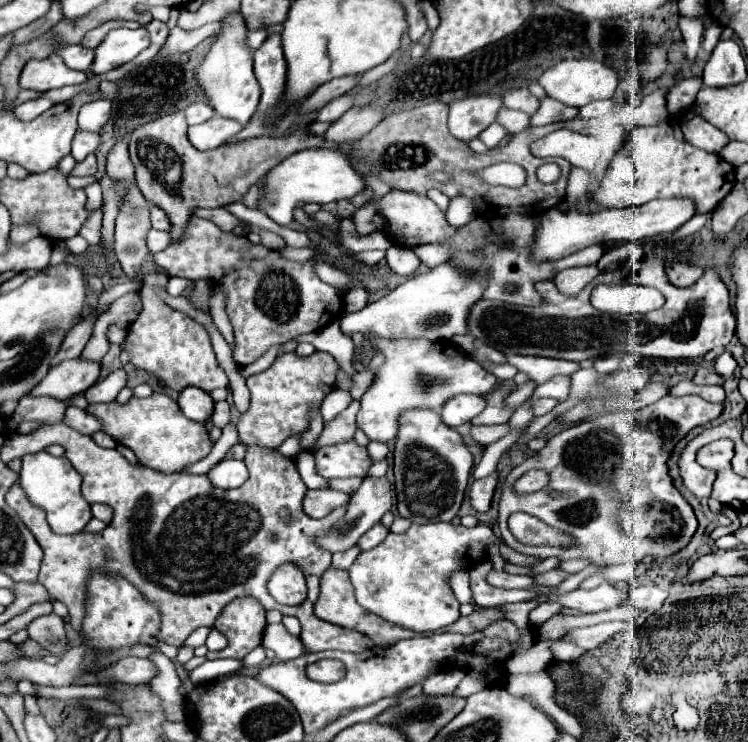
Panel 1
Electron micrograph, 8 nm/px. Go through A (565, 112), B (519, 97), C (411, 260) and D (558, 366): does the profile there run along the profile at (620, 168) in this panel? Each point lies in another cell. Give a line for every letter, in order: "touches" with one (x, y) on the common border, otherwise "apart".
A: apart
B: apart
C: apart
D: apart

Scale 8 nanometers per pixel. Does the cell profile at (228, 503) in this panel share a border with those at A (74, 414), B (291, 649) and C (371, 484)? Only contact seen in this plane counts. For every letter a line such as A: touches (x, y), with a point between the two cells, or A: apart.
A: touches (75, 429)
B: touches (302, 644)
C: touches (326, 532)

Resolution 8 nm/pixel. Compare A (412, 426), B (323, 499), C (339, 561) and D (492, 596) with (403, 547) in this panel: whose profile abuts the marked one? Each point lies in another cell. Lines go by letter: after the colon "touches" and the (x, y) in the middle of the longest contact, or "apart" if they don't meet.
A: touches (431, 522)
B: apart
C: touches (353, 561)
D: touches (477, 563)

